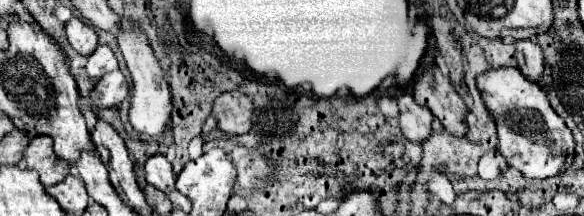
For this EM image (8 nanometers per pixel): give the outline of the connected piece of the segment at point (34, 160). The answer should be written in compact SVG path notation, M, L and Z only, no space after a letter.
M36 135L26 153L24 153L26 165L28 169L38 171L40 181L44 187L50 187L54 183L60 183L70 171L70 163L64 159L58 159L52 151L52 139L48 139L48 135Z

